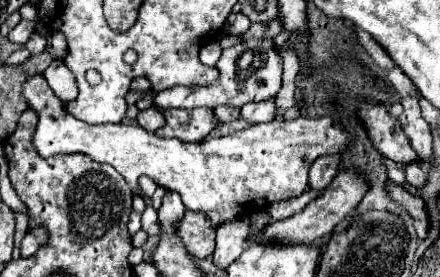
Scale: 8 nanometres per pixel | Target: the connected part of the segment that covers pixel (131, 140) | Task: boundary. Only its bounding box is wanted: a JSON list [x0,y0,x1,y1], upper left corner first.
[23,76,353,228]

